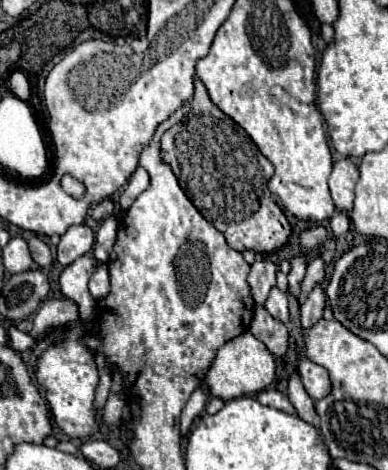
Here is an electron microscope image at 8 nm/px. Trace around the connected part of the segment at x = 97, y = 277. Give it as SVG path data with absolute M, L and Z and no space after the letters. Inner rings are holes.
M102 263L90 277L90 293L94 299L100 299L100 297L106 297L108 291L110 291L110 273L106 263Z

